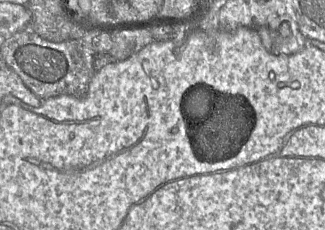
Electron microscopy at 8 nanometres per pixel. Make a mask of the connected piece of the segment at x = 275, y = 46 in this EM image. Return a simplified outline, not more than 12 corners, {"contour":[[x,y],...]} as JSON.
{"contour":[[294,20],[256,30],[265,49],[293,55],[306,46]]}

